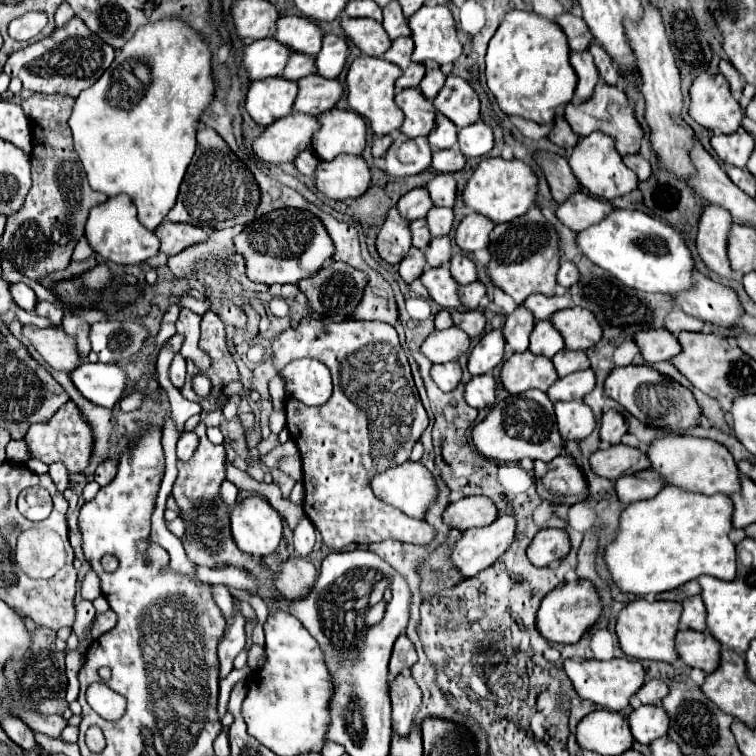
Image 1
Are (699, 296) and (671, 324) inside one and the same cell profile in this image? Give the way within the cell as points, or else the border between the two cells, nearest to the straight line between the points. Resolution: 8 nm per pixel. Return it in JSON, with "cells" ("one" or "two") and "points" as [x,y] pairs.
{"cells":"two","points":[[677,306],[682,308],[684,313],[692,315],[692,317],[696,317],[696,319],[700,319],[700,321],[705,323]]}

